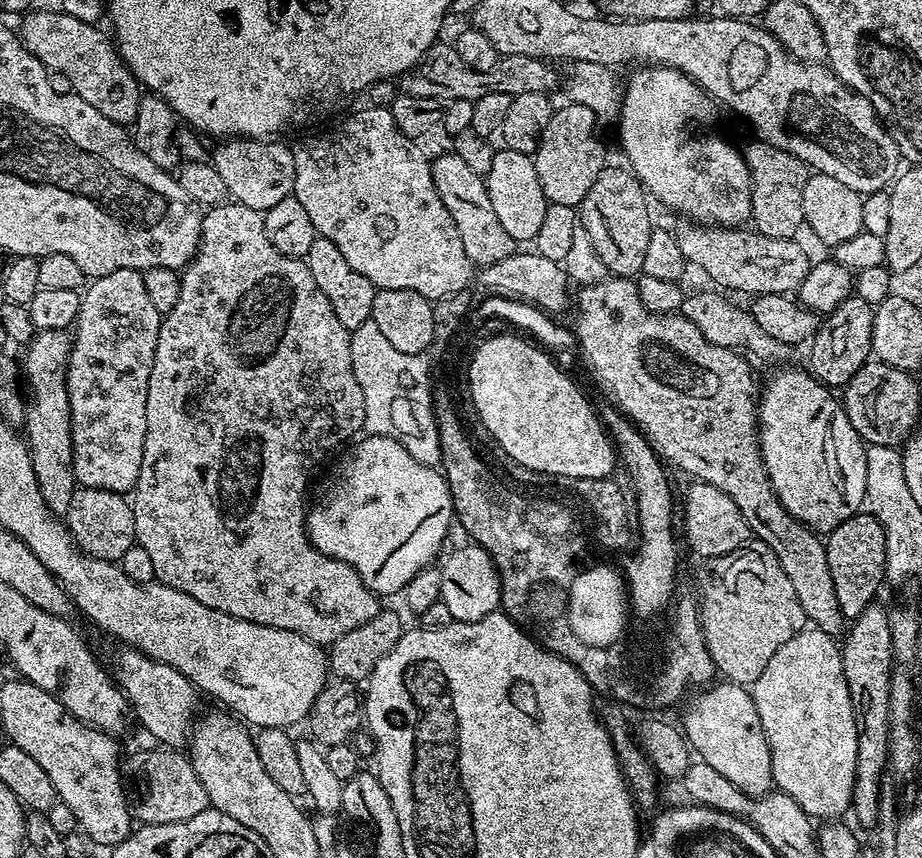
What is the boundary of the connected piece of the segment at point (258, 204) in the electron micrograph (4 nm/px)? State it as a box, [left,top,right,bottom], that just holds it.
[210,138,294,214]

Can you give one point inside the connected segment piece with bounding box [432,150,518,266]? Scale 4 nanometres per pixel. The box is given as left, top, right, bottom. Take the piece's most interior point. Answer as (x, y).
(465, 194)

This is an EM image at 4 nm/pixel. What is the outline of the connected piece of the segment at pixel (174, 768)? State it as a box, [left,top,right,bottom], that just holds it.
[122,746,210,824]

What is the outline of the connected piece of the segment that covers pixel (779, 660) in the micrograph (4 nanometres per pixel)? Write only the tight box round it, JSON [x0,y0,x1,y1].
[750,626,858,822]

